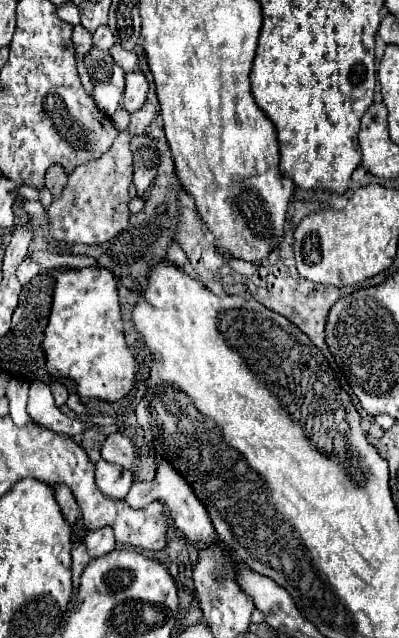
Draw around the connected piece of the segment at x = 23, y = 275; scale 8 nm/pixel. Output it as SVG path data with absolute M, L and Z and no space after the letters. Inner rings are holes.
M26 256L24 262L18 266L16 276L18 276L18 280L20 280L22 284L26 284L26 282L30 282L38 272L40 272L40 266L38 266L30 256Z

